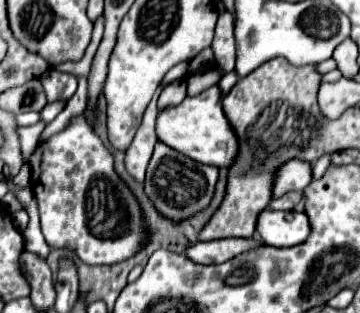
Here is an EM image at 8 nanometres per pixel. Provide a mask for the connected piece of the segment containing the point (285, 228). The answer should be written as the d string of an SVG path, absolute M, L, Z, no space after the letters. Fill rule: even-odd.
M264 210L258 216L256 230L260 238L268 246L288 248L302 244L308 240L312 228L308 222L308 216L304 212L278 212L278 210Z

